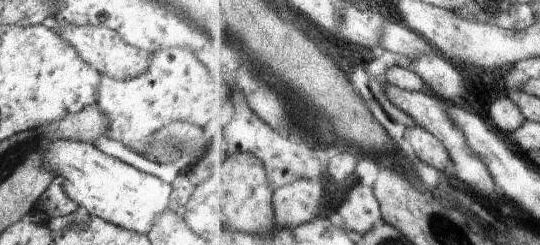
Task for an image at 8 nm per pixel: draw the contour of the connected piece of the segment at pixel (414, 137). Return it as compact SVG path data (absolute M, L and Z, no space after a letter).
M421 124L407 128L405 139L413 145L419 159L425 159L437 169L444 171L449 167L449 161L453 161L447 144Z

